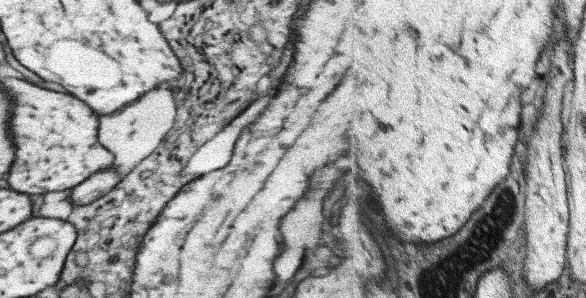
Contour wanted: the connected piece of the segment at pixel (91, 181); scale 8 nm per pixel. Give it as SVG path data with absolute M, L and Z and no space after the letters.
M113 167L96 171L94 175L90 175L72 189L69 200L72 205L86 205L108 193L120 180Z

